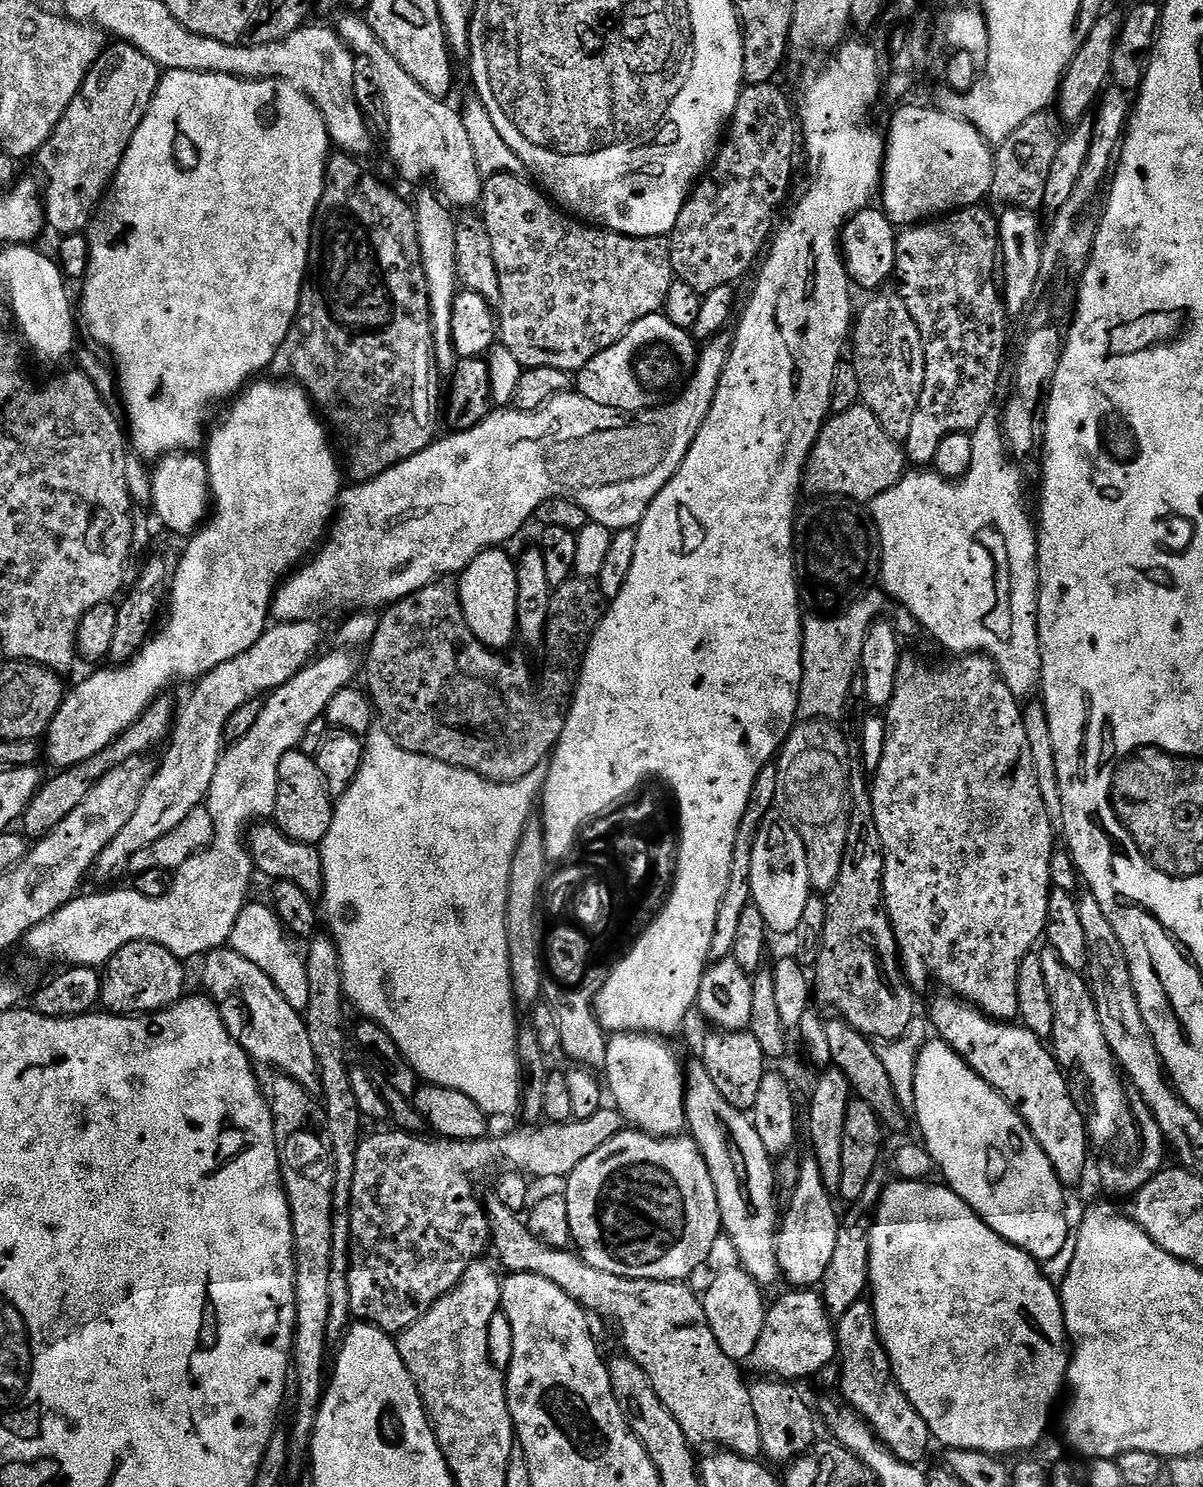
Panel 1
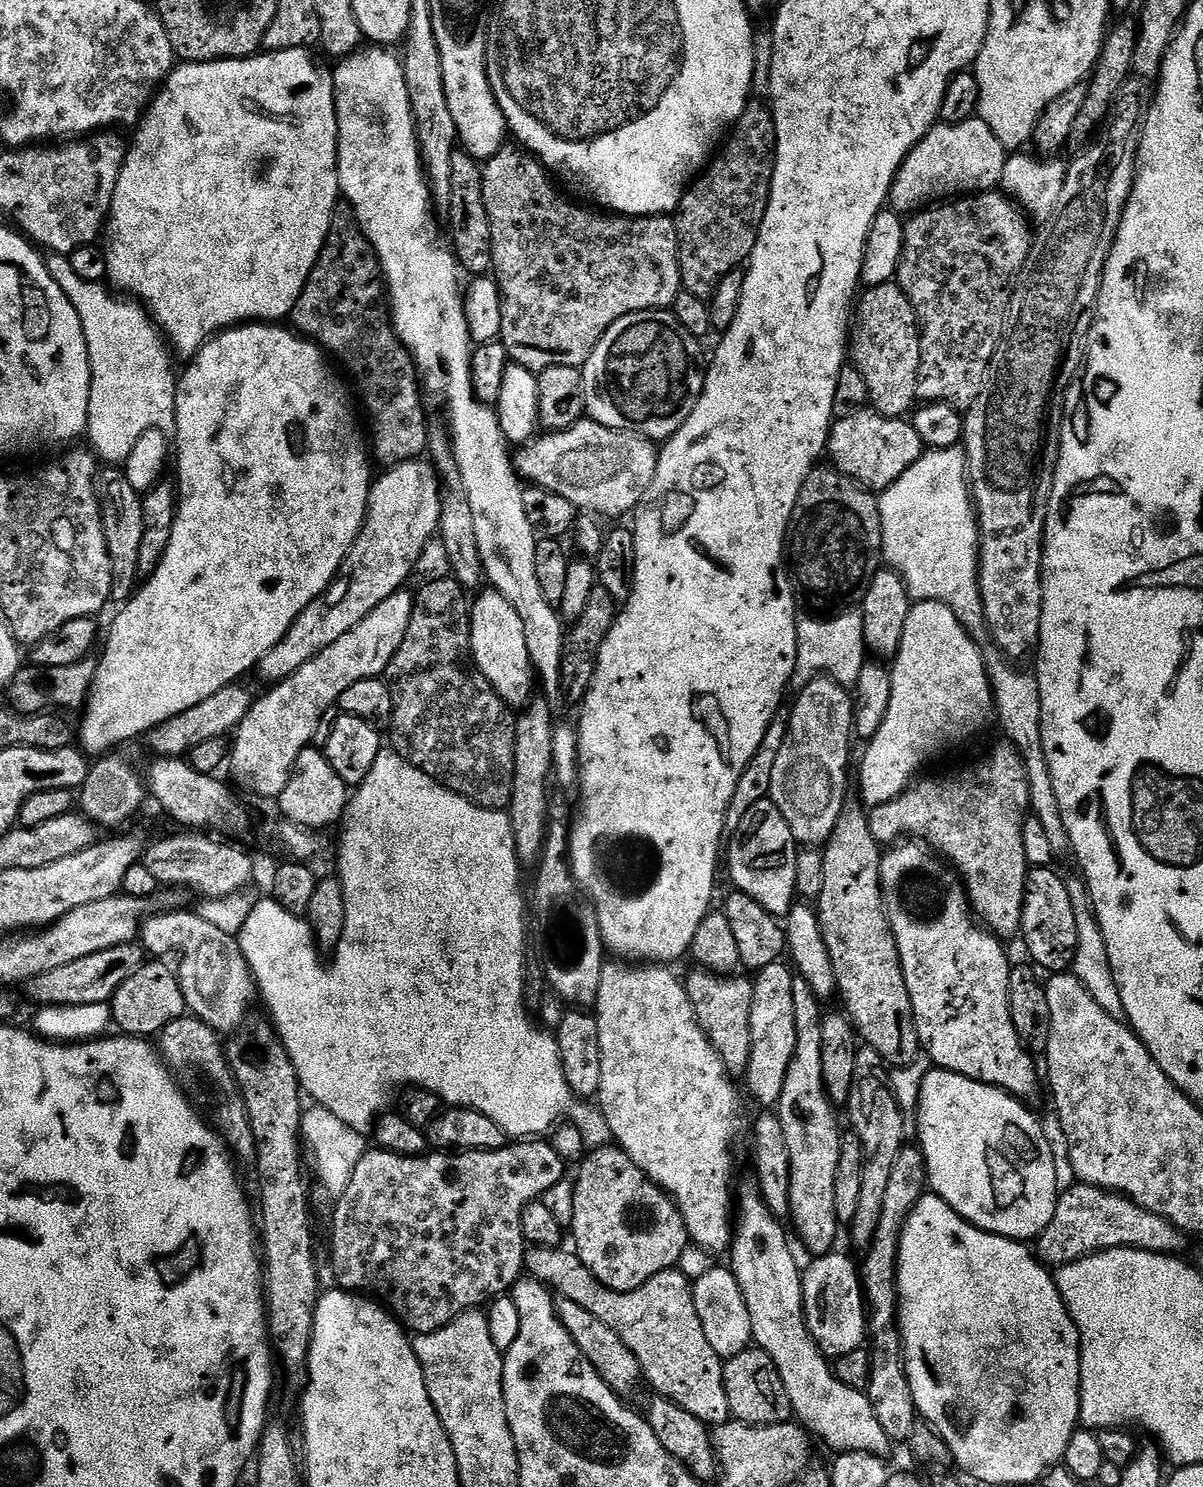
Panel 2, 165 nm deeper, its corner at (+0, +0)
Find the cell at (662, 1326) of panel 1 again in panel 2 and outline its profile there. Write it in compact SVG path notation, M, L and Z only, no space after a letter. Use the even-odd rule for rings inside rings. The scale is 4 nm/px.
M532 1246L524 1254L524 1272L557 1297L565 1296L570 1302L578 1302L578 1306L590 1310L594 1318L606 1322L606 1326L626 1342L634 1358L638 1358L643 1379L652 1383L653 1393L682 1406L682 1410L694 1414L703 1424L715 1426L730 1419L730 1402L723 1382L725 1361L714 1354L714 1346L706 1342L706 1330L702 1330L702 1318L698 1318L694 1306L693 1281L679 1270L660 1272L629 1292L615 1292L590 1274L575 1251L564 1246Z

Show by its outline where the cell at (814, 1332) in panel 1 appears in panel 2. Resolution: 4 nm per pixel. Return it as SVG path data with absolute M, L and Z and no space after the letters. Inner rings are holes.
M833 1250L825 1256L818 1256L809 1259L808 1269L803 1269L803 1280L801 1290L804 1295L804 1318L805 1326L812 1335L821 1354L825 1358L832 1356L848 1356L851 1352L856 1352L860 1347L865 1347L868 1336L868 1314L866 1311L866 1301L864 1298L864 1285L860 1283L860 1274L857 1261L851 1260L844 1252Z

